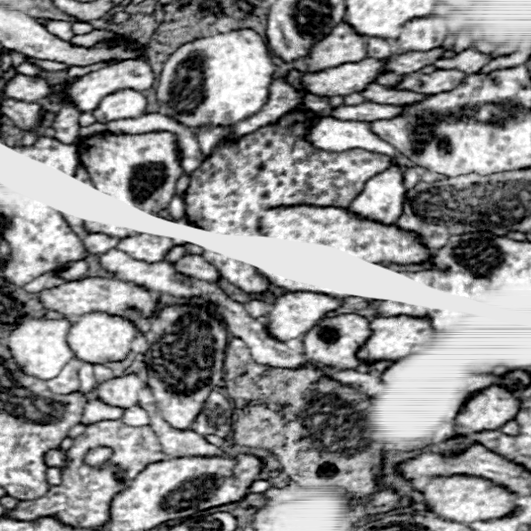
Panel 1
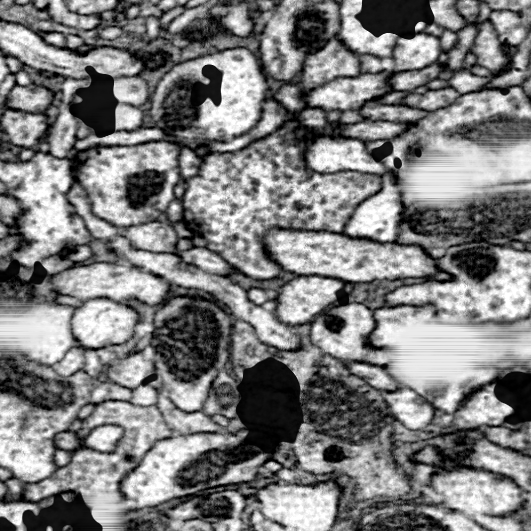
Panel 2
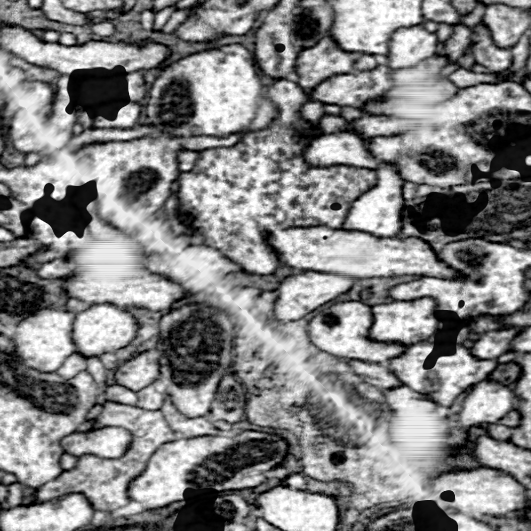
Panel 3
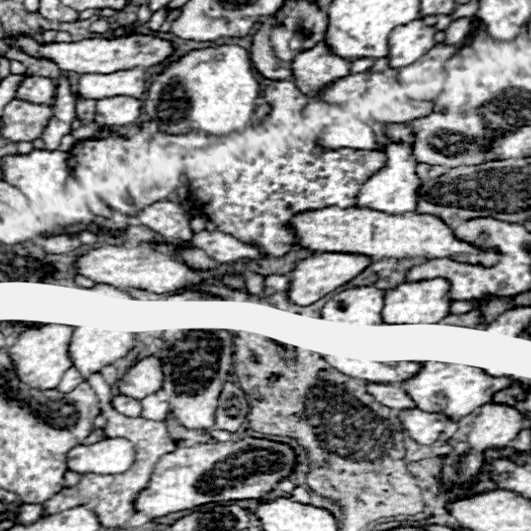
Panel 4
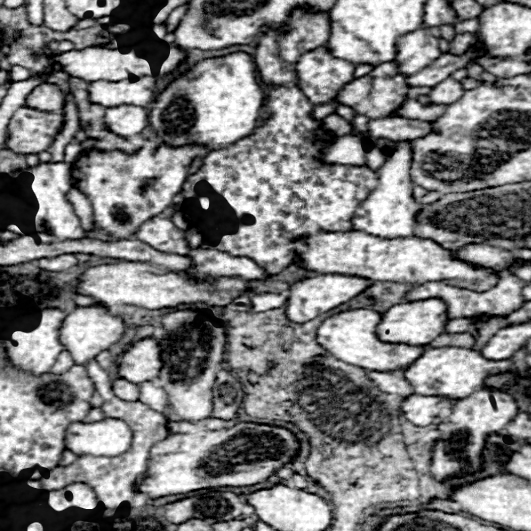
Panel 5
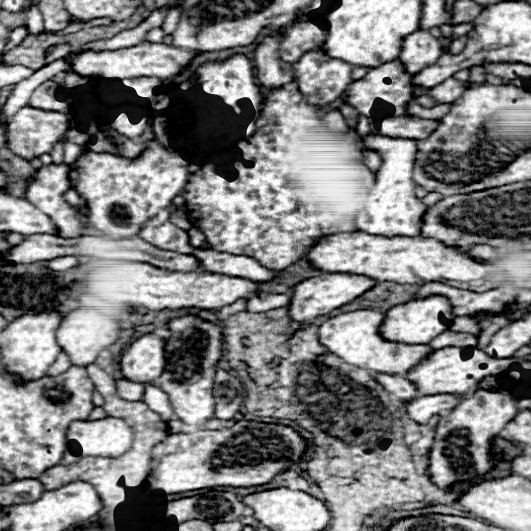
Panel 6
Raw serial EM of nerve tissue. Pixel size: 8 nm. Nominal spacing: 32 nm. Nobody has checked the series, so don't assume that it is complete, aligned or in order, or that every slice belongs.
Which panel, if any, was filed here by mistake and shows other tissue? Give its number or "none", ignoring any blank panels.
none

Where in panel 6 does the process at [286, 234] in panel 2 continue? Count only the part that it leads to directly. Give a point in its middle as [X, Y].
[404, 261]

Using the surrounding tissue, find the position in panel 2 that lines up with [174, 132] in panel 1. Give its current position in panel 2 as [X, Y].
[170, 143]

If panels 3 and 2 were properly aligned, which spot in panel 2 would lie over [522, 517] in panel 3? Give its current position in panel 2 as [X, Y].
[526, 521]

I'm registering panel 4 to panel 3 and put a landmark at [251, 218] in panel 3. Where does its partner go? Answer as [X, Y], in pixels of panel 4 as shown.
[262, 202]

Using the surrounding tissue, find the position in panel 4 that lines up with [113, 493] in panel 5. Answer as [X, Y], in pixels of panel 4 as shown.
[118, 511]

